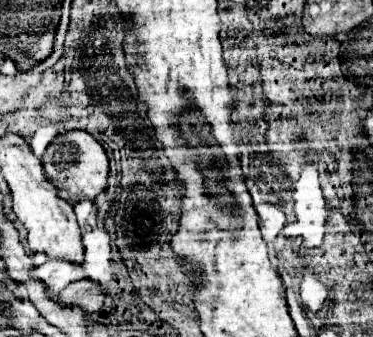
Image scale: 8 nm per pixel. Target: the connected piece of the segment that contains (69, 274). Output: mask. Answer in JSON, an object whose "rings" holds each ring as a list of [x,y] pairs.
{"rings":[[[48,260],[32,272],[34,278],[46,282],[52,296],[58,296],[70,282],[84,278],[84,264],[68,264],[68,260]]]}

